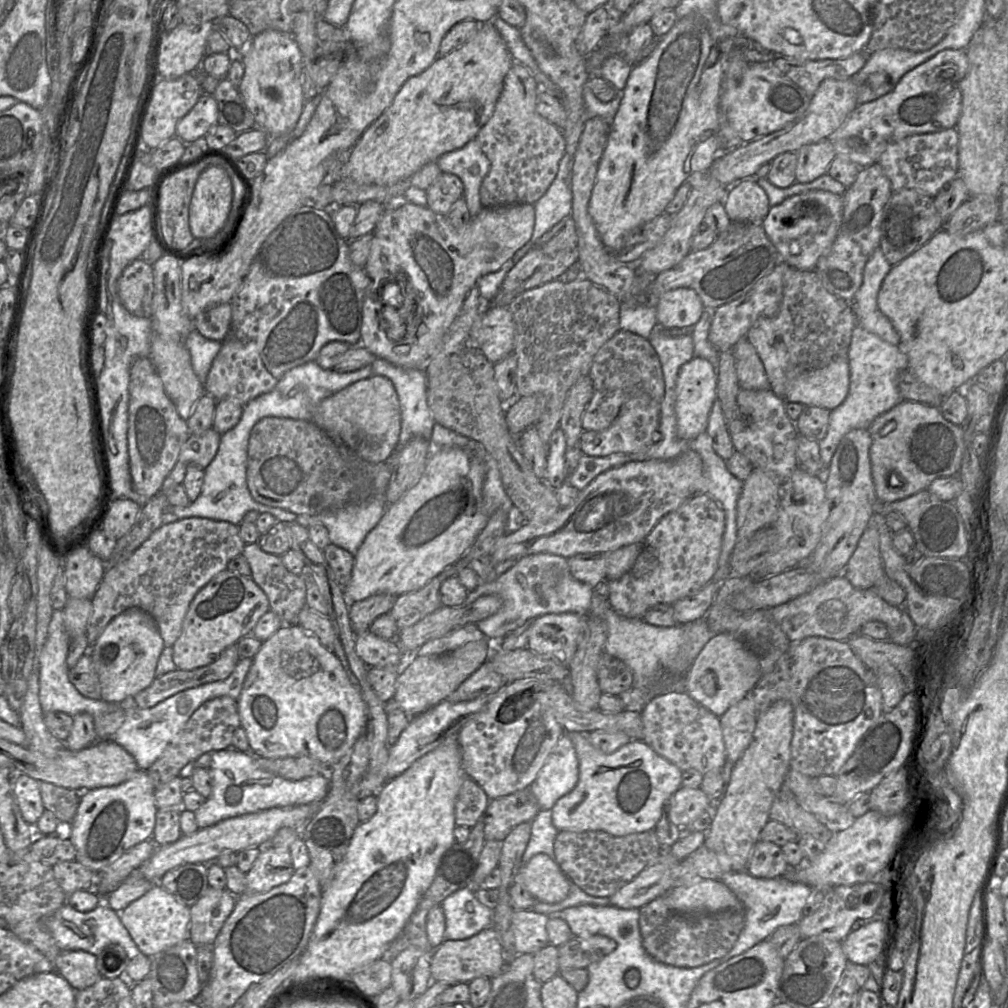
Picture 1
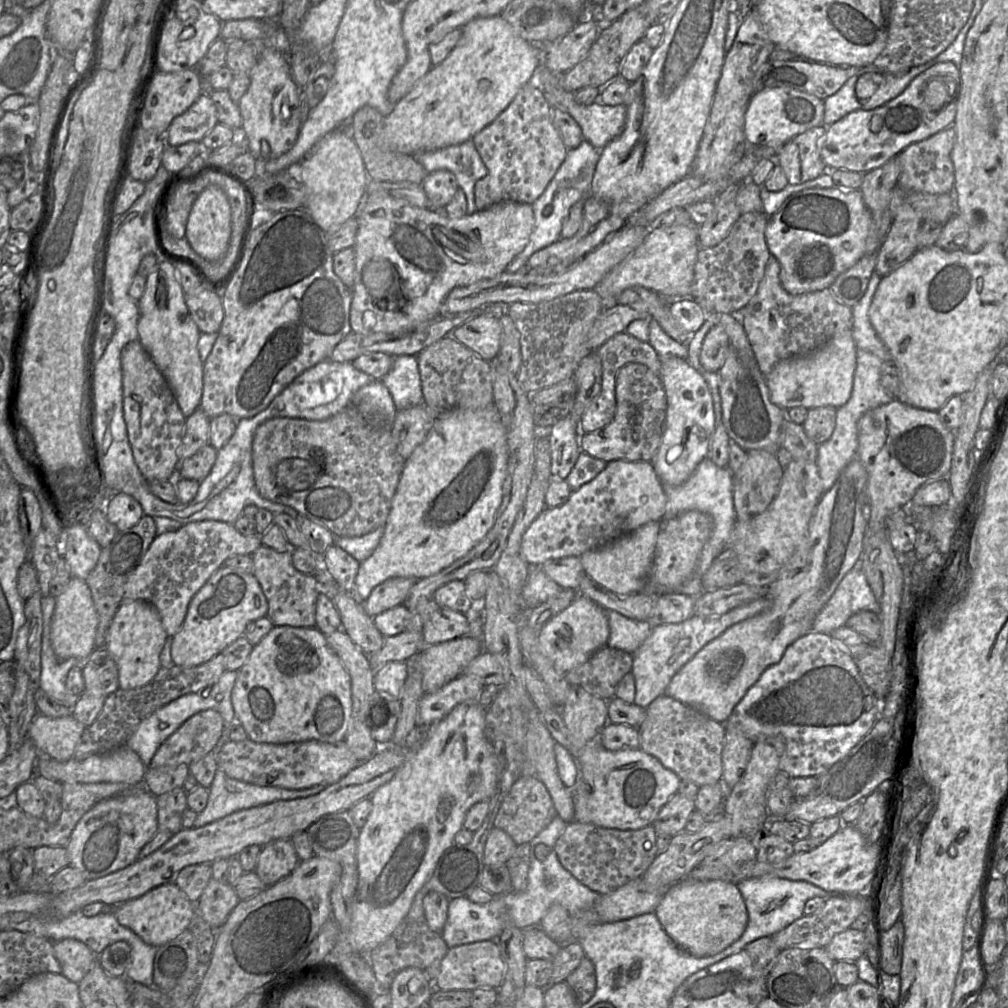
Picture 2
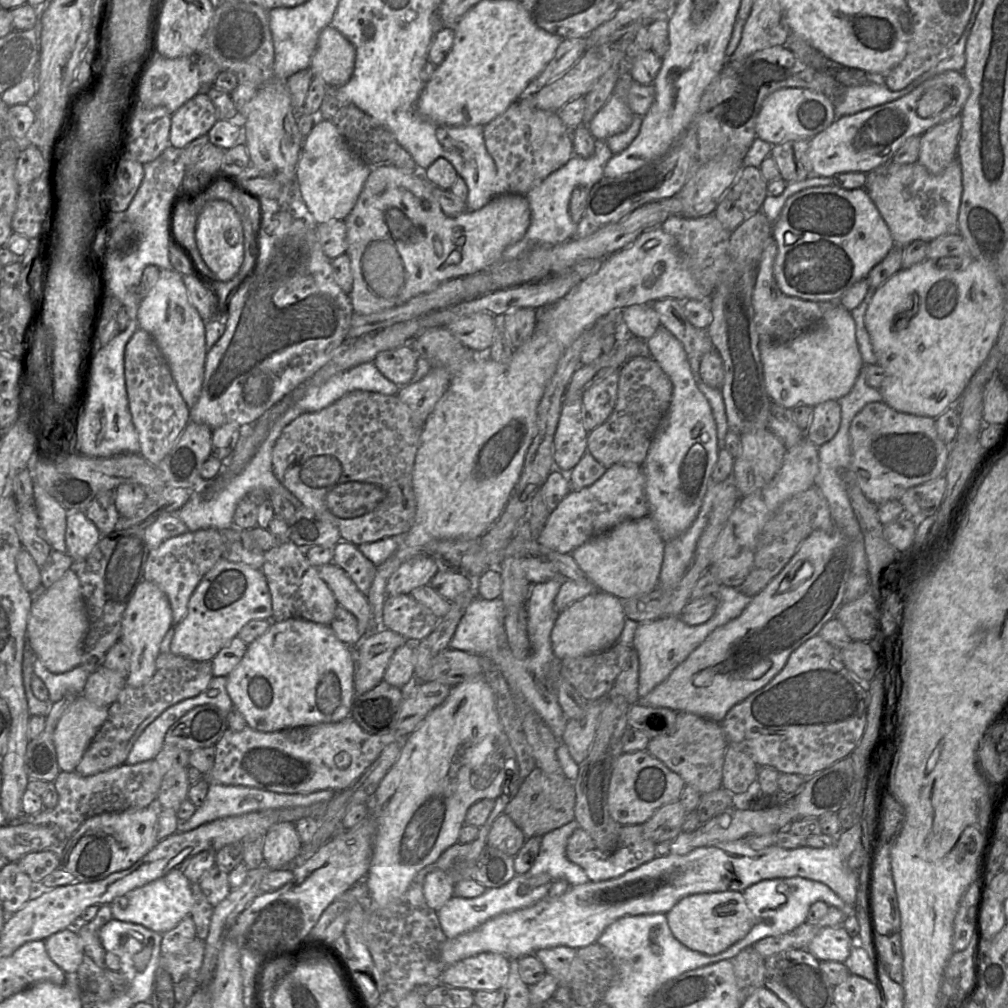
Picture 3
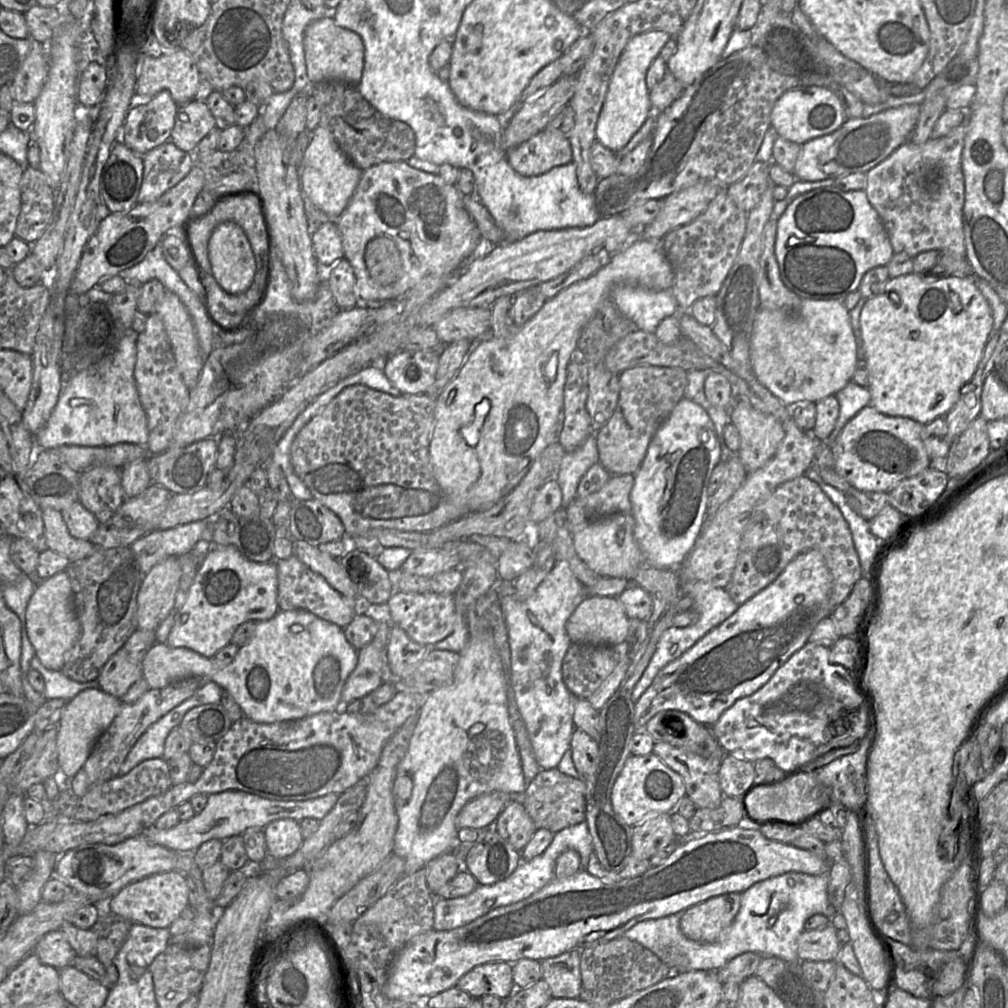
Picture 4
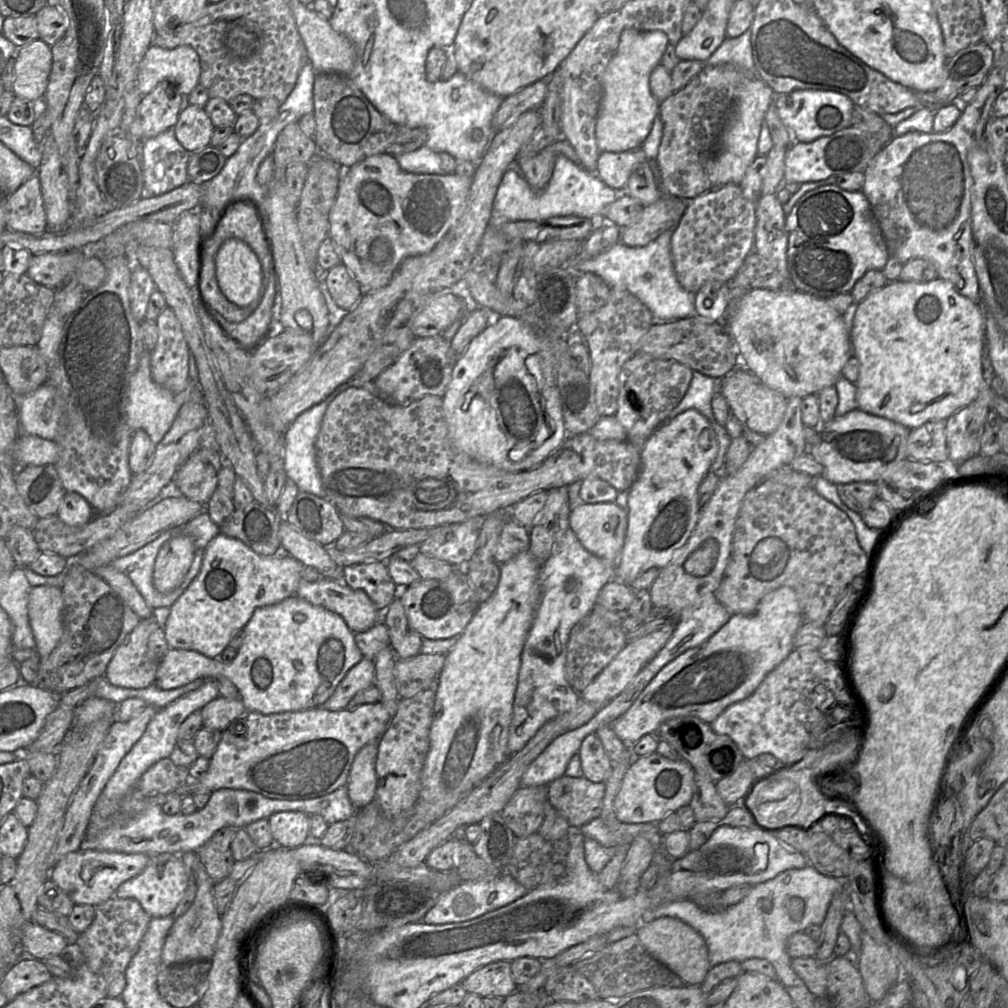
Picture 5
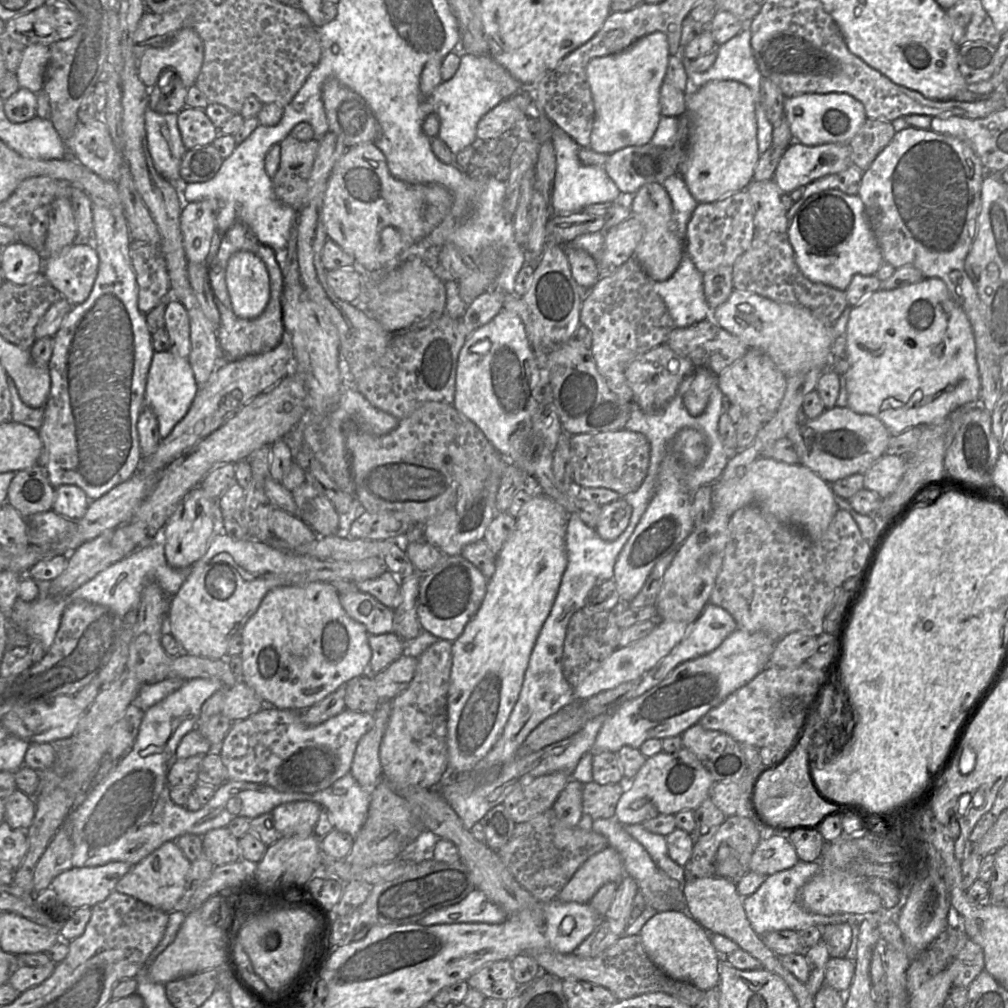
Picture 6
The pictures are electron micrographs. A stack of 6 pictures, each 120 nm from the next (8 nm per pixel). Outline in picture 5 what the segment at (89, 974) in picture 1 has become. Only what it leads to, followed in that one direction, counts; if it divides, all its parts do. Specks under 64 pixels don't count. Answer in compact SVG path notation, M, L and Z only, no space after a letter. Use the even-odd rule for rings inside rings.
M34 922L27 923L23 928L22 955L39 960L58 956L67 944L62 934Z

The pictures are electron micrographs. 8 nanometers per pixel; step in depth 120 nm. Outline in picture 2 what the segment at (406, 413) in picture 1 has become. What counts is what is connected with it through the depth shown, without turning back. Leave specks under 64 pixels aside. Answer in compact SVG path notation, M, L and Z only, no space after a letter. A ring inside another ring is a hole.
M395 356L390 371L380 380L389 390L397 410L424 403L417 356Z

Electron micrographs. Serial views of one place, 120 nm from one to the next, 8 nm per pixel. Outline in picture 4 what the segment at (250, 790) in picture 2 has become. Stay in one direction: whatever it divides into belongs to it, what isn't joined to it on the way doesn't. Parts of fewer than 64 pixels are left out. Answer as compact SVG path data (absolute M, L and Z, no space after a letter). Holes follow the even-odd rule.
M228 790L208 795L205 808L187 821L181 821L171 829L160 830L155 826L147 829L143 835L153 844L161 845L177 852L194 852L201 844L211 840L225 839L242 835L247 829L265 828L269 823L279 819L301 821L304 818L314 818L320 821L334 807L339 795L327 795L308 800L272 800L252 793L238 790Z

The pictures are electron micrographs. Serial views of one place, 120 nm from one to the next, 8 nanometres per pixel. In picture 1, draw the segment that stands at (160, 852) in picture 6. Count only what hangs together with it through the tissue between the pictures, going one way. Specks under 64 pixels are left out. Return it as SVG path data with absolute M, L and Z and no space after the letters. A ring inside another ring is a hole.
M154 884L148 892L132 902L119 915L121 923L139 950L148 957L153 957L155 954L189 938L190 908L177 902L158 884Z

